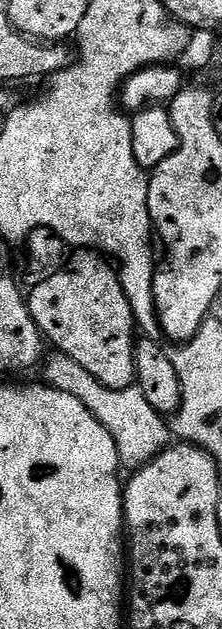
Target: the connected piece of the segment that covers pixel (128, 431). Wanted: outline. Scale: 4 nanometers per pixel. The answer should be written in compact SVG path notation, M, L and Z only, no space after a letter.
M54 353L54 356L47 358L44 363L46 367L45 382L58 391L68 393L80 401L112 433L112 441L116 441L118 450L118 461L123 468L141 469L147 463L151 463L157 455L166 450L172 439L172 431L165 418L159 417L148 405L144 393L137 387L125 387L113 391L110 387L103 387L76 361L72 361L67 355Z

